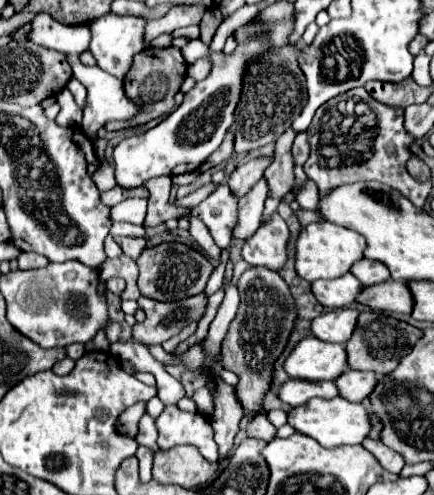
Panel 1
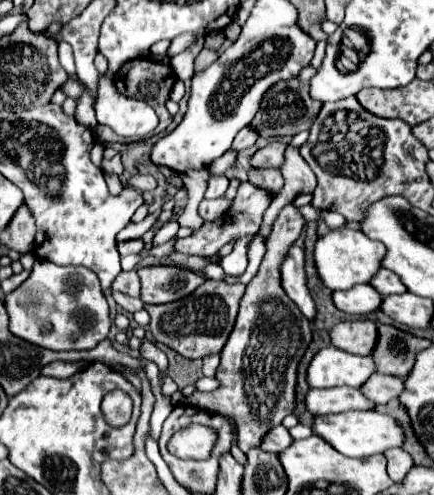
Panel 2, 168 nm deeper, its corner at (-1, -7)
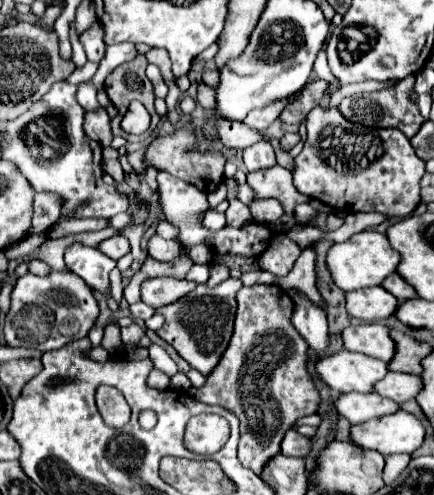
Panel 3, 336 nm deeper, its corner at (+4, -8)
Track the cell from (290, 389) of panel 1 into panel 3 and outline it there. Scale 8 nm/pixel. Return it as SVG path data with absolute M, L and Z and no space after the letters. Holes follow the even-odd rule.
M360 392L340 394L334 400L334 406L340 416L350 420L350 424L362 424L364 420L388 416L388 414L394 414L400 410L400 406L394 400L386 400L384 396L378 396L376 392L372 392L372 394L360 394Z

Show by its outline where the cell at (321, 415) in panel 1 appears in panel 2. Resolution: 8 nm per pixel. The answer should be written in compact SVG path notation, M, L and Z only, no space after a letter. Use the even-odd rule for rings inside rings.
M345 411L335 415L319 415L313 419L313 433L347 457L369 457L375 453L385 453L391 447L401 447L403 443L403 429L397 425L397 421L377 411Z

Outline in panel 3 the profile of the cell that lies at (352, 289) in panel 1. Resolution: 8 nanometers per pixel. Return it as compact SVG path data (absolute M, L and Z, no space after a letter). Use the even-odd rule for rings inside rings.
M382 286L346 292L348 314L352 314L358 320L366 320L366 322L390 318L396 312L398 304L400 304L398 298L394 298Z

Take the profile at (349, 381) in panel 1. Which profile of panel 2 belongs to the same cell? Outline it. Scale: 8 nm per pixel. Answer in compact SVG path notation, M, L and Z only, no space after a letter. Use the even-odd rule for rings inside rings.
M373 373L361 385L361 393L367 399L373 399L373 403L387 403L387 401L395 399L401 391L403 391L403 379L401 377L381 375L381 373Z

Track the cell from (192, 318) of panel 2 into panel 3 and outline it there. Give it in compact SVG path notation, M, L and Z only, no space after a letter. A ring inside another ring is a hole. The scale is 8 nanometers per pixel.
M228 278L216 288L208 288L204 284L196 286L188 296L180 298L176 304L164 306L156 312L164 314L166 324L156 332L162 340L172 344L176 352L198 372L208 376L212 368L220 362L220 356L228 348L232 330L234 330L234 314L236 314L236 292L242 288L240 278Z

